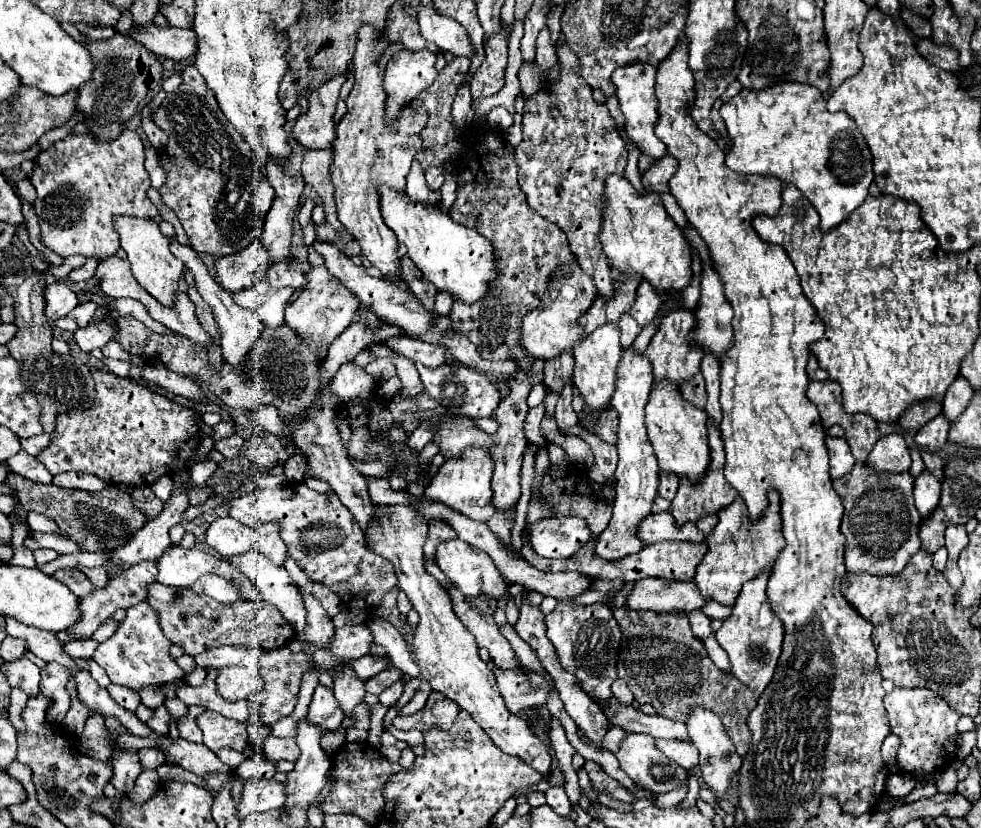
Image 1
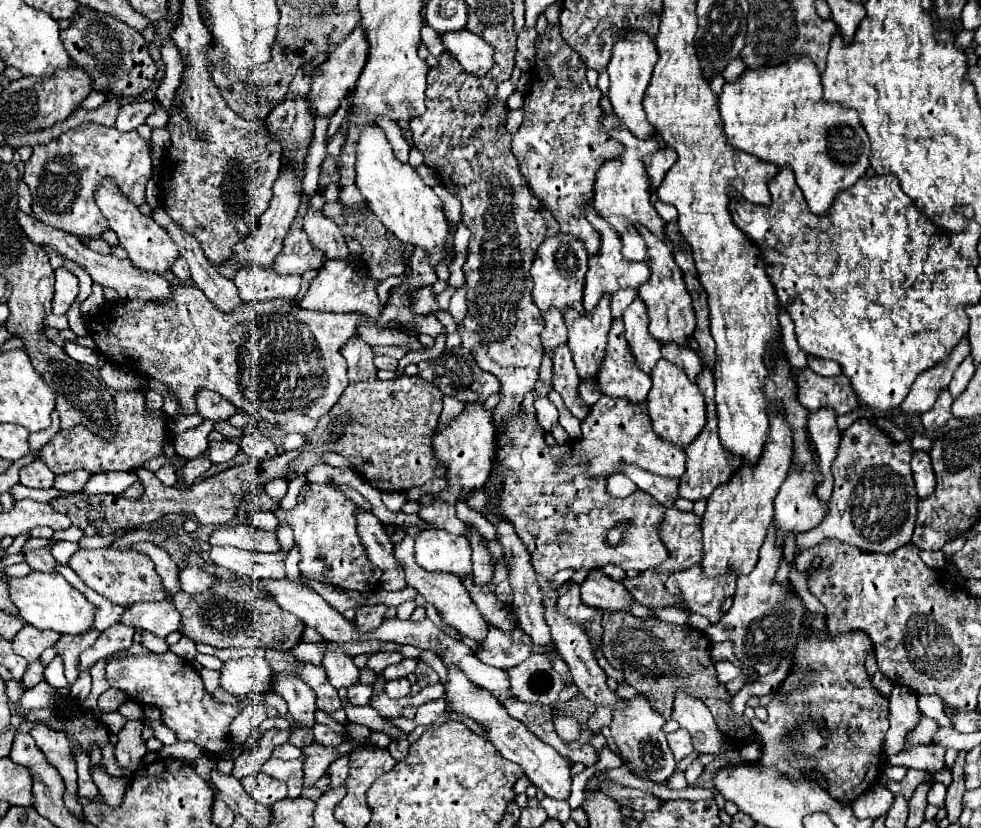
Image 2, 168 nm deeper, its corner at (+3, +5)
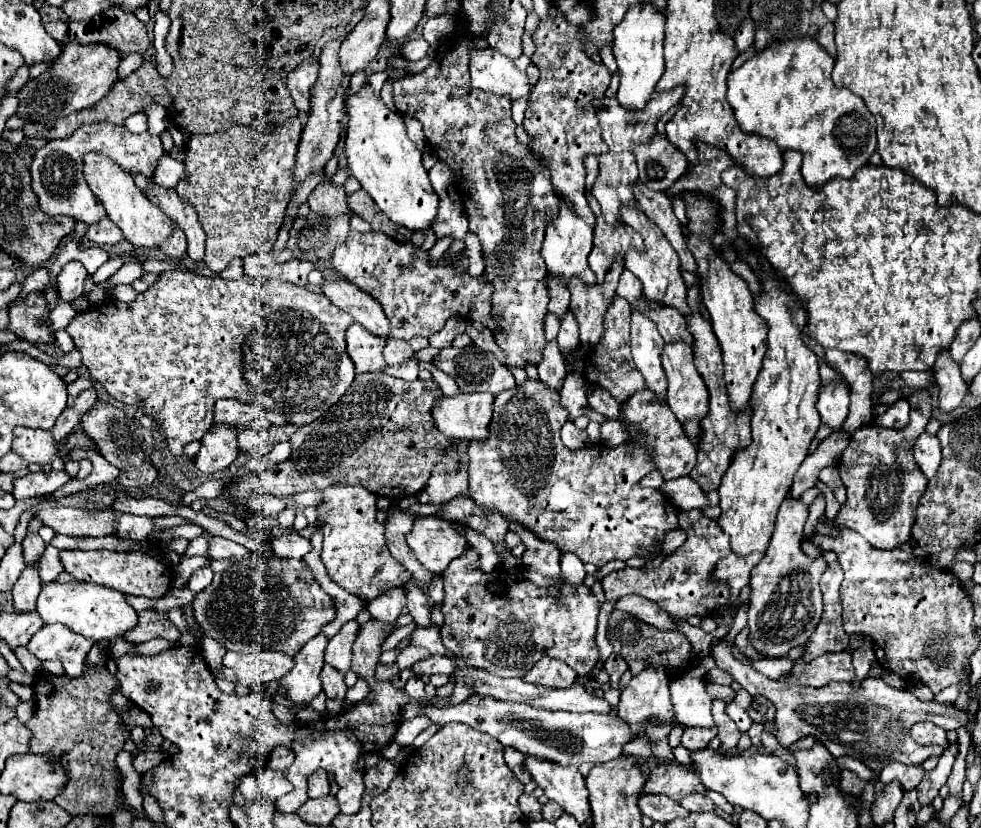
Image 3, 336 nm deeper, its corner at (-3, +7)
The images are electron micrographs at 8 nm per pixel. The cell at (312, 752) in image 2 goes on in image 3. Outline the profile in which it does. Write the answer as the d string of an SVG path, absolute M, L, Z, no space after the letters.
M317 770L309 778L309 798L321 798L329 794L329 778L325 770Z

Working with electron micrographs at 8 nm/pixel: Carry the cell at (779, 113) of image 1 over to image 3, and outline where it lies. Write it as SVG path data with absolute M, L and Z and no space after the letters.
M793 38L791 42L773 44L755 54L741 68L729 72L727 78L727 102L731 104L741 130L773 140L783 152L801 152L801 176L811 188L823 188L833 178L853 178L853 174L869 162L871 154L877 148L873 114L867 110L865 102L859 96L833 84L831 70L833 58L815 40Z

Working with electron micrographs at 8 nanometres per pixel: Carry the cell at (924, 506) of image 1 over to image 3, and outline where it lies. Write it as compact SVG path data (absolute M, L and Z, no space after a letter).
M921 434L913 446L913 454L915 460L921 468L921 472L925 474L927 480L935 478L937 468L941 464L941 446L937 436L929 436L929 434Z

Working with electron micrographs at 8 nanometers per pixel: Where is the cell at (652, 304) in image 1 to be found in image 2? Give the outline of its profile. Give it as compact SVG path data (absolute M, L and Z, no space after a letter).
M635 298L631 306L625 310L623 322L625 322L625 338L629 342L631 354L635 356L637 366L645 374L649 374L655 362L661 358L661 344L647 330L649 318L645 314L645 304L641 304L639 298Z

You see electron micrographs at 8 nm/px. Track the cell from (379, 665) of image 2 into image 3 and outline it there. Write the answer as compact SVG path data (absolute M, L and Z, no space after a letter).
M407 646L405 650L399 652L399 656L397 656L397 666L399 666L399 670L411 668L417 660L421 660L421 658L425 658L425 656L427 656L427 650L417 648L417 646Z

